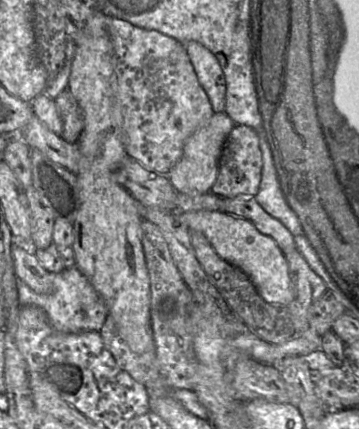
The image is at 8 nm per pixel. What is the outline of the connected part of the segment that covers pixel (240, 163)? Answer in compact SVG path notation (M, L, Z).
M235 125L223 145L217 178L210 191L222 197L255 196L260 187L262 164L257 133L249 126Z

